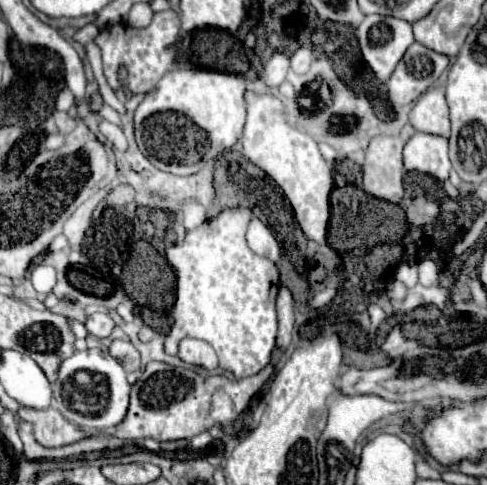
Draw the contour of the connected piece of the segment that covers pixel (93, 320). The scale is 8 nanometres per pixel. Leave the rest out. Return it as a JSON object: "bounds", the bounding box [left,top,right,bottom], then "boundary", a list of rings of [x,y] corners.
{"bounds":[86,312,116,338],"boundary":[[[98,312],[98,314],[92,314],[86,322],[86,328],[90,334],[98,336],[98,338],[108,338],[114,330],[116,322],[110,318],[110,314],[104,314],[104,312]]]}

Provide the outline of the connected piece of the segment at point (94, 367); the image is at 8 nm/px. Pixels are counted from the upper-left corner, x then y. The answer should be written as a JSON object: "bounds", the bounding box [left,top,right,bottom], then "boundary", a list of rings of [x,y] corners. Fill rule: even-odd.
{"bounds":[54,348,130,432],"boundary":[[[88,348],[84,352],[76,352],[60,366],[58,382],[54,384],[54,398],[58,412],[74,422],[76,426],[84,426],[86,430],[96,432],[108,432],[114,430],[126,416],[128,410],[128,396],[130,396],[130,384],[126,380],[126,370],[120,366],[118,360],[114,360],[106,350],[100,348]],[[78,374],[90,374],[90,382],[78,384]]]}

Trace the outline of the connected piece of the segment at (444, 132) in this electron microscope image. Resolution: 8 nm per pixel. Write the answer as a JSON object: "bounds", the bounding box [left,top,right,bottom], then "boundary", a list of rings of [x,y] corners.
{"bounds":[410,86,450,136],"boundary":[[[434,86],[428,88],[410,110],[410,124],[418,132],[430,132],[440,136],[450,136],[450,120],[448,120],[448,104],[444,98],[444,90]]]}

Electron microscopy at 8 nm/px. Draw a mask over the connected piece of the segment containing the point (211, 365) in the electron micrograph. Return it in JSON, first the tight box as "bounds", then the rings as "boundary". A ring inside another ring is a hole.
{"bounds":[178,338,218,370],"boundary":[[[182,338],[180,346],[178,346],[178,356],[188,364],[204,366],[206,370],[214,370],[218,366],[218,356],[216,356],[214,348],[204,340]]]}

